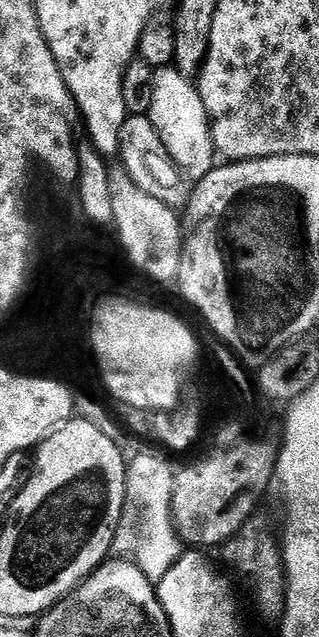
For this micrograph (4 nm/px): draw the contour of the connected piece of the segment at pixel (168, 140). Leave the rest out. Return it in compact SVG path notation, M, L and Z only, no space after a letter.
M164 69L159 72L158 83L168 87L168 95L153 94L152 108L148 111L158 137L162 137L162 145L170 153L170 157L189 180L205 179L217 166L216 146L212 143L212 129L208 122L208 114L202 105L199 90L189 76L175 69Z

